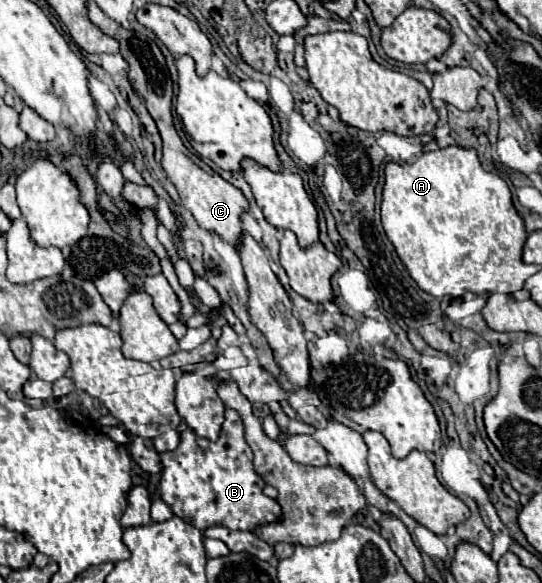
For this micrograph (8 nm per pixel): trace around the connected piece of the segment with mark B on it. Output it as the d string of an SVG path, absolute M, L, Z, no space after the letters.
M225 410L225 422L217 442L199 438L193 430L185 430L177 450L161 454L161 500L175 516L185 518L199 530L209 526L253 530L257 524L269 524L281 518L277 500L263 494L265 482L253 468L253 452L247 446L243 432L239 414L235 410Z

